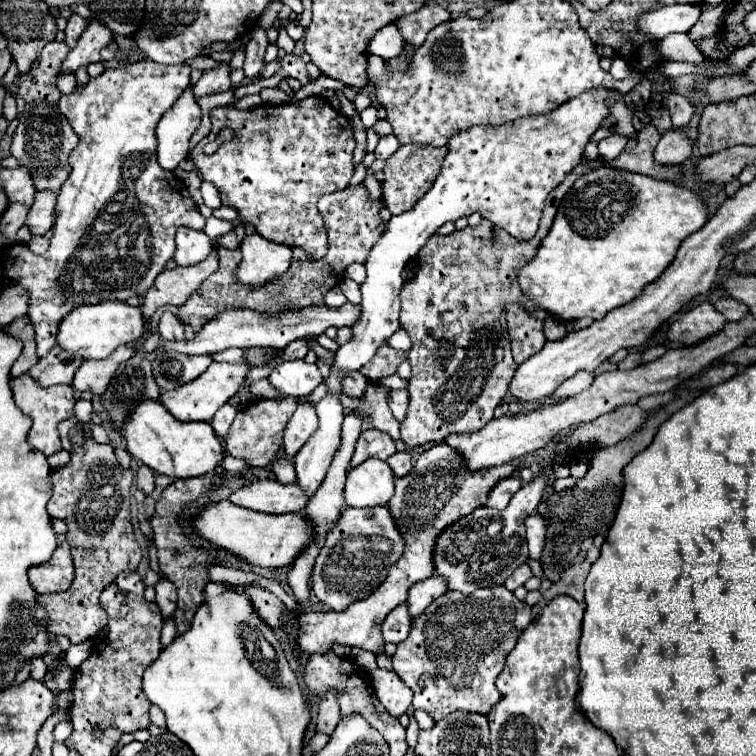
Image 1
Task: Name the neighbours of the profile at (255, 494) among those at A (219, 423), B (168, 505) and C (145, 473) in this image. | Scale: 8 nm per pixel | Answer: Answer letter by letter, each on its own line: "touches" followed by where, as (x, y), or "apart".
A: apart
B: apart
C: apart

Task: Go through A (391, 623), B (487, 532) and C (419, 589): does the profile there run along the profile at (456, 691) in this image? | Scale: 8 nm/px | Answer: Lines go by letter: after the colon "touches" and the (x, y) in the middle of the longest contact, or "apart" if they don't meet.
A: touches (408, 633)
B: touches (475, 590)
C: touches (429, 604)

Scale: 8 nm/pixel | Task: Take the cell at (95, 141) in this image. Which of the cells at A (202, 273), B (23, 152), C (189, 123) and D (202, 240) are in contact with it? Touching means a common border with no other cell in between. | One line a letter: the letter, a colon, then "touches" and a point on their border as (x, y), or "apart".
A: touches (153, 282)
B: touches (74, 147)
C: touches (156, 137)
D: touches (175, 236)

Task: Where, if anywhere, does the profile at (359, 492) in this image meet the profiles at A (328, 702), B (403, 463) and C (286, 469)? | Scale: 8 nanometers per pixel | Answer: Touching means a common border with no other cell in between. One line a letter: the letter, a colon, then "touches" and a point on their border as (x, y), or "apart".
A: apart
B: touches (391, 469)
C: apart

